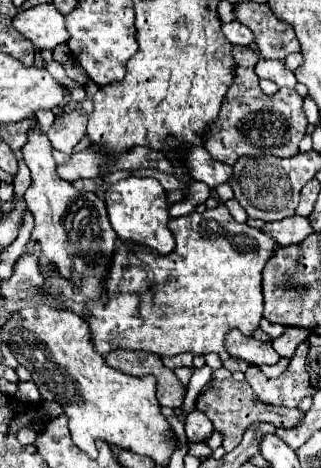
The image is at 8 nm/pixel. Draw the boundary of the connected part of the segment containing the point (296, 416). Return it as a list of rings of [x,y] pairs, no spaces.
[[[232,378],[230,380],[210,380],[204,386],[204,390],[200,392],[200,396],[196,400],[196,408],[214,422],[214,430],[224,434],[222,446],[226,448],[226,452],[232,452],[240,444],[246,428],[256,422],[270,422],[276,428],[294,428],[304,418],[304,412],[298,408],[280,408],[280,406],[270,406],[270,404],[258,402],[254,398],[254,392],[248,382],[236,382]]]

